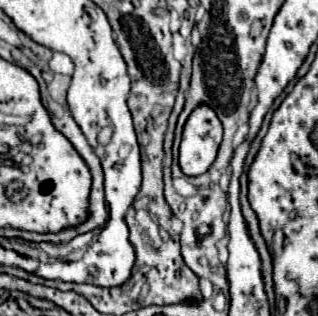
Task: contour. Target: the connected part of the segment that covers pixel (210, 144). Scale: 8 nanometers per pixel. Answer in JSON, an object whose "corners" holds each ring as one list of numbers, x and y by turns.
{"corners":[[199,106,183,128,179,146,179,164,187,176,207,172,222,142,223,126,209,106]]}

